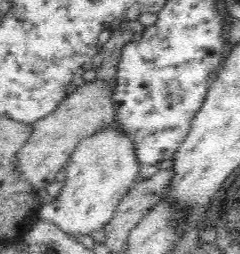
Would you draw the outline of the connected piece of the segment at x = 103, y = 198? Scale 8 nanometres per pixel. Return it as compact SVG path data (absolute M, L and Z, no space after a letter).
M115 125L96 133L94 136L82 139L65 166L66 178L59 195L55 197L56 202L41 205L39 217L50 221L54 226L58 226L72 238L74 235L90 235L92 231L98 231L110 223L116 214L120 201L133 186L133 181L140 171L141 164L136 158L134 145L136 144L126 137L126 134L122 134L122 131Z

